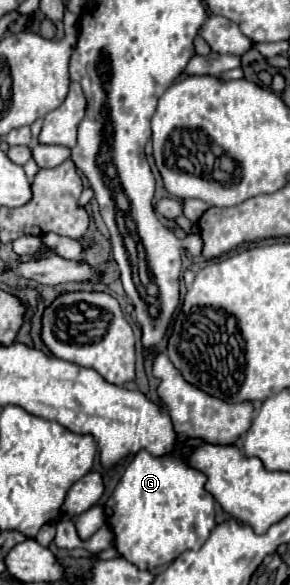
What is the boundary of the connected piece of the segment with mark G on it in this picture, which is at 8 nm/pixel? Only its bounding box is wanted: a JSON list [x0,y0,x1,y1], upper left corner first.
[105,445,215,569]

